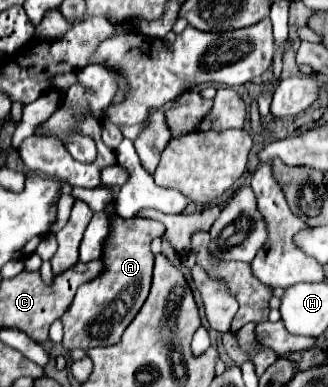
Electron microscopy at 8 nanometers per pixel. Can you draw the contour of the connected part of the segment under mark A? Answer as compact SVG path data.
M114 217L112 233L106 237L102 261L104 261L104 273L96 279L84 283L70 309L62 315L64 325L64 349L92 349L92 347L108 347L120 341L124 329L128 323L136 317L140 307L144 305L150 281L152 281L152 267L154 267L154 255L150 251L150 243L154 237L162 237L166 227L160 221L152 219L122 219Z

